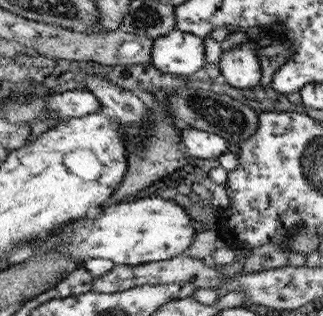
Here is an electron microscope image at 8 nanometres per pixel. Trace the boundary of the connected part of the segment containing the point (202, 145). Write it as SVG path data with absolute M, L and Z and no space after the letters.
M184 127L181 130L181 142L190 158L208 159L213 163L217 163L228 152L225 138L194 127Z

